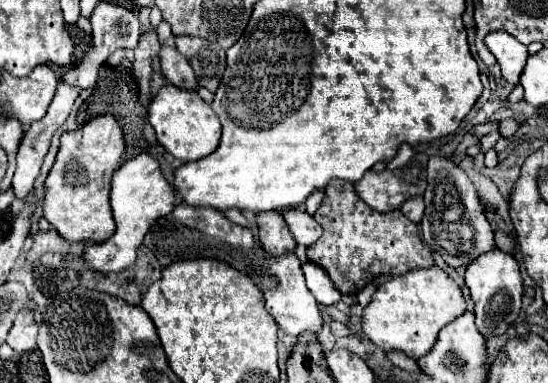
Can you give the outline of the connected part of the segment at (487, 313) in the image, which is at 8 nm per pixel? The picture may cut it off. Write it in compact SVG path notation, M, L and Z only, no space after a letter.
M500 249L484 253L478 261L468 265L466 287L474 301L476 327L484 335L484 339L490 339L494 335L504 335L506 329L514 323L514 319L520 315L520 305L522 305L524 283L518 261L512 255L502 253Z

